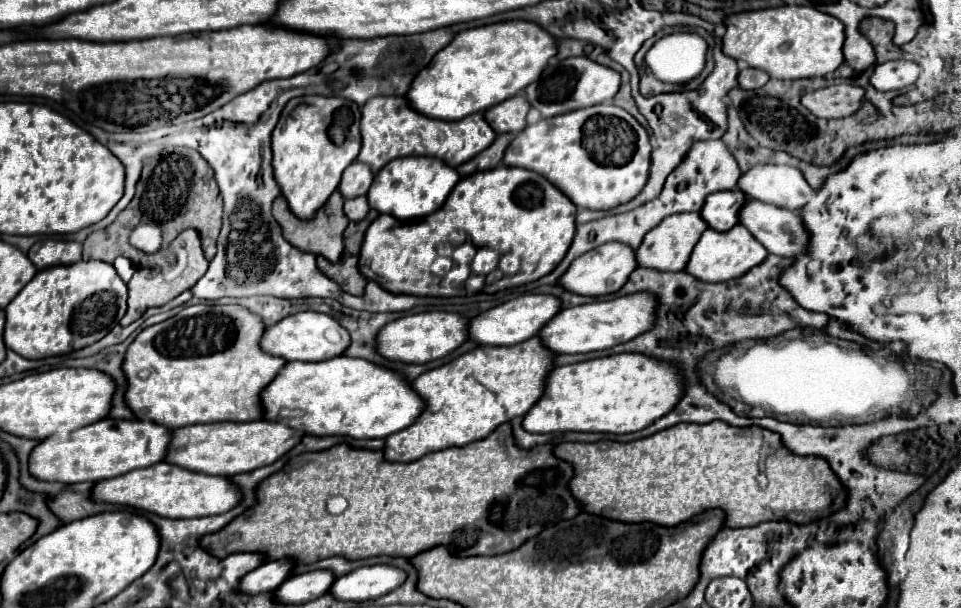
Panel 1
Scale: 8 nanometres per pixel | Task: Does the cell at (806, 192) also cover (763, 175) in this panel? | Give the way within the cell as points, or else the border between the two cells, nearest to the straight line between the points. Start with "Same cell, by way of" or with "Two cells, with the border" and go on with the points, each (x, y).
Same cell, by way of (806, 190)

